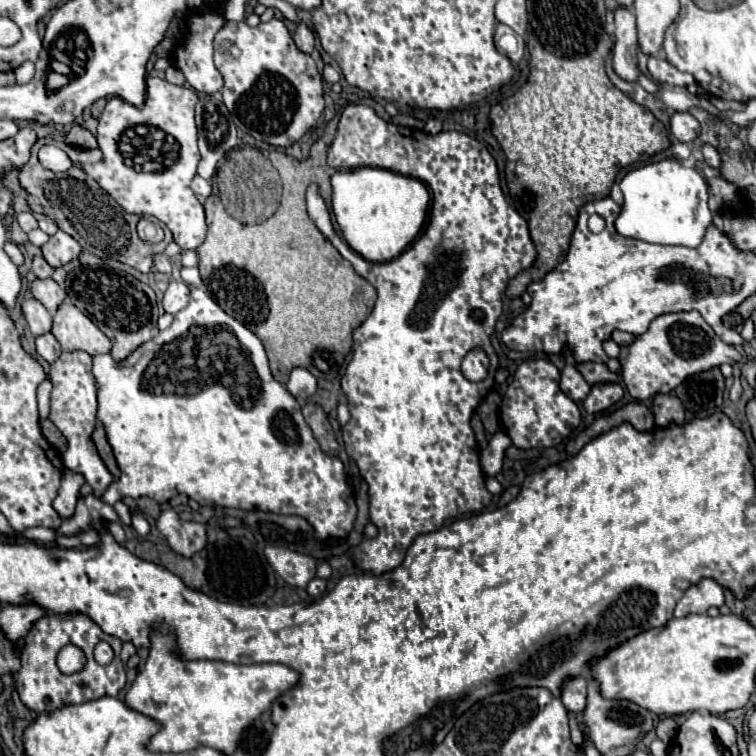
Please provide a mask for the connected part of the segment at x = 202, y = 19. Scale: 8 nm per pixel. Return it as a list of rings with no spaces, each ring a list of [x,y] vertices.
[[[211,6],[199,10],[199,14],[193,14],[189,18],[189,34],[185,36],[185,46],[179,46],[177,52],[173,54],[173,66],[179,68],[185,74],[185,80],[197,92],[203,92],[203,94],[215,94],[223,86],[223,78],[213,64],[213,36],[223,26],[223,22],[225,22],[225,18],[223,18],[221,10],[215,10]]]

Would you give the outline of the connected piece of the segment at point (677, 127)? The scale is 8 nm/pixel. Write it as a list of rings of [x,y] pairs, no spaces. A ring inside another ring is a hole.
[[[675,112],[669,120],[671,124],[671,134],[679,140],[679,142],[689,142],[695,140],[699,136],[699,122],[689,114],[689,112]]]

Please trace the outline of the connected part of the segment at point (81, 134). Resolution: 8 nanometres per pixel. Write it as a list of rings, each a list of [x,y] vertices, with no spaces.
[[[73,126],[73,128],[67,132],[65,142],[67,142],[69,146],[75,146],[75,148],[97,148],[95,136],[93,136],[87,128],[81,128],[81,126]]]

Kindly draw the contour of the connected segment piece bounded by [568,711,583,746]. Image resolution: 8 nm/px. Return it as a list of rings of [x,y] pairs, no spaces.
[[[568,711],[569,714],[569,726],[570,726],[570,735],[573,744],[580,746],[583,742],[582,733],[578,728],[577,724],[577,714]]]

